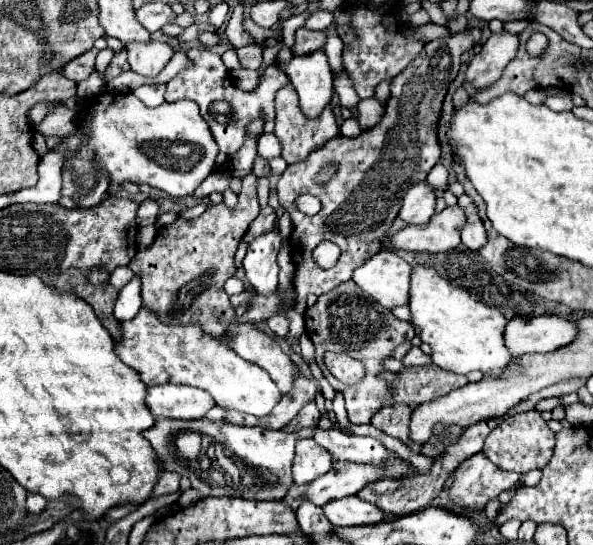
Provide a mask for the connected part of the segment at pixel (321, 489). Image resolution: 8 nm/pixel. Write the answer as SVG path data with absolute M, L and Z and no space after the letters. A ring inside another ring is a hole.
M334 461L332 469L312 481L310 489L292 503L292 509L298 507L302 499L314 501L318 507L332 499L340 499L344 495L356 495L368 483L384 479L384 463L380 465L356 465L354 461Z

